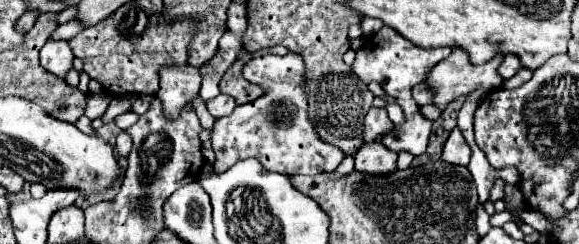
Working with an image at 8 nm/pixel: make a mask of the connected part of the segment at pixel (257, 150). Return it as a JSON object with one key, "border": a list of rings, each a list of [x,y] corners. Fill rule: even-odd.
{"border":[[[260,55],[250,59],[244,65],[242,73],[244,79],[248,79],[254,85],[262,85],[268,91],[256,101],[238,105],[232,115],[216,119],[212,129],[216,173],[228,171],[234,163],[248,157],[258,159],[264,165],[264,169],[284,175],[328,173],[342,163],[344,151],[322,141],[312,119],[308,117],[308,93],[304,91],[306,67],[302,55]]]}

